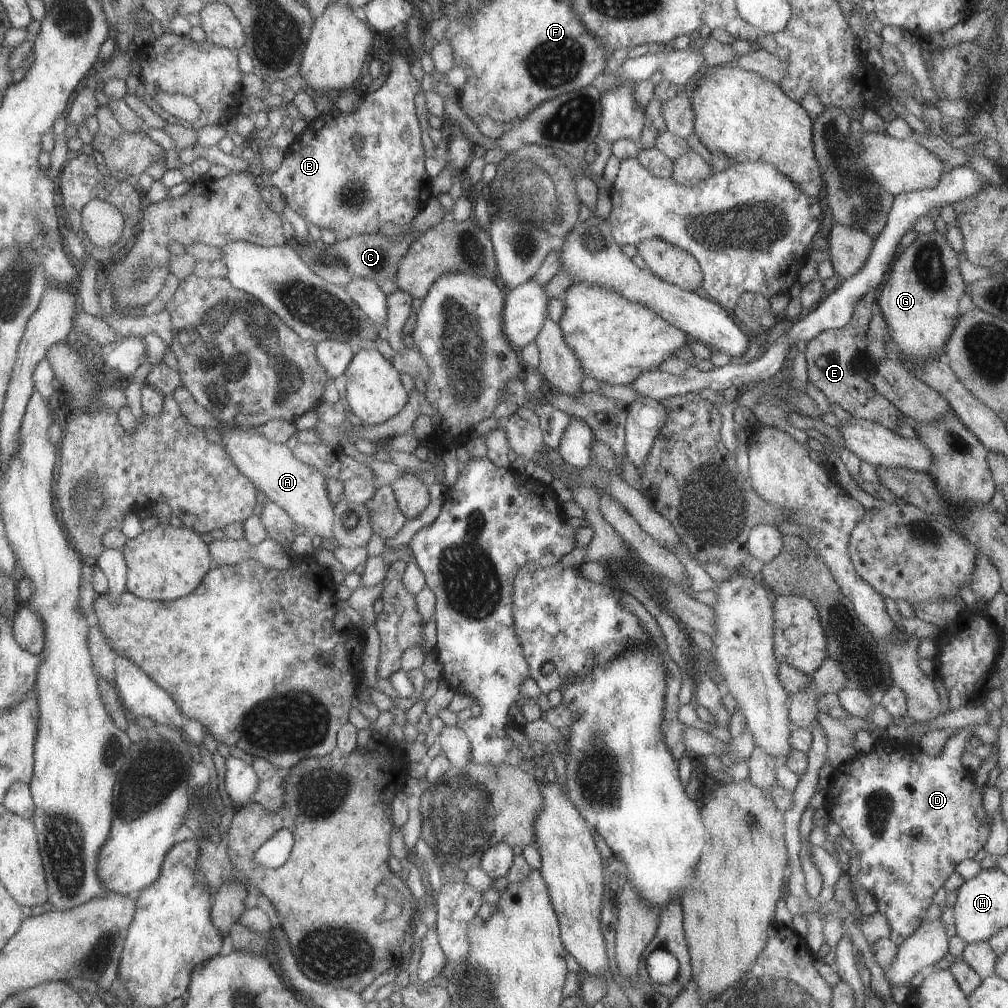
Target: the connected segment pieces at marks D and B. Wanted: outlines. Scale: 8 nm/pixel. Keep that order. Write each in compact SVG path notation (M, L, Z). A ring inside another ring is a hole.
M972 725L965 728L955 729L955 732L947 738L945 746L942 748L939 756L928 756L924 751L913 752L913 756L909 754L909 750L899 748L899 750L891 750L891 748L881 748L877 750L877 754L871 756L855 756L848 762L845 762L845 786L841 786L841 794L837 794L837 798L833 798L833 802L825 803L823 806L827 809L828 819L839 825L843 835L849 839L853 848L857 852L860 860L859 874L851 877L850 883L859 886L860 889L867 891L877 903L877 910L887 919L889 925L889 937L896 946L902 944L911 934L922 924L927 907L932 904L932 898L935 892L942 888L943 883L948 876L954 872L954 867L960 861L965 859L973 859L975 854L984 846L990 834L990 826L987 826L987 818L985 818L982 806L982 791L974 786L973 774L967 768L963 767L960 762L960 755L967 748L969 739L972 736Z
M400 27L393 33L395 42L393 42L393 48L391 48L390 60L392 61L392 69L387 79L381 88L373 90L373 92L363 92L361 99L355 106L353 112L339 112L338 109L334 108L329 113L322 113L318 118L315 118L311 123L307 124L305 130L298 135L294 136L294 140L290 142L288 148L284 152L284 156L281 164L275 168L275 172L269 176L271 186L275 187L281 197L287 204L290 210L293 210L300 218L303 218L306 222L314 225L318 229L327 229L335 232L336 240L343 241L347 238L360 235L373 235L379 231L379 228L384 224L392 224L396 229L403 229L405 226L409 226L413 223L413 220L418 216L418 213L426 206L428 199L432 196L430 194L430 178L427 176L424 168L424 160L426 159L423 155L423 148L421 144L421 128L415 116L415 94L419 91L419 83L412 78L409 73L411 66L411 60L409 60L409 54L407 54L407 48L405 48L404 36L401 35L400 31L403 27ZM359 135L361 137L361 147L355 148L353 146L353 136Z

